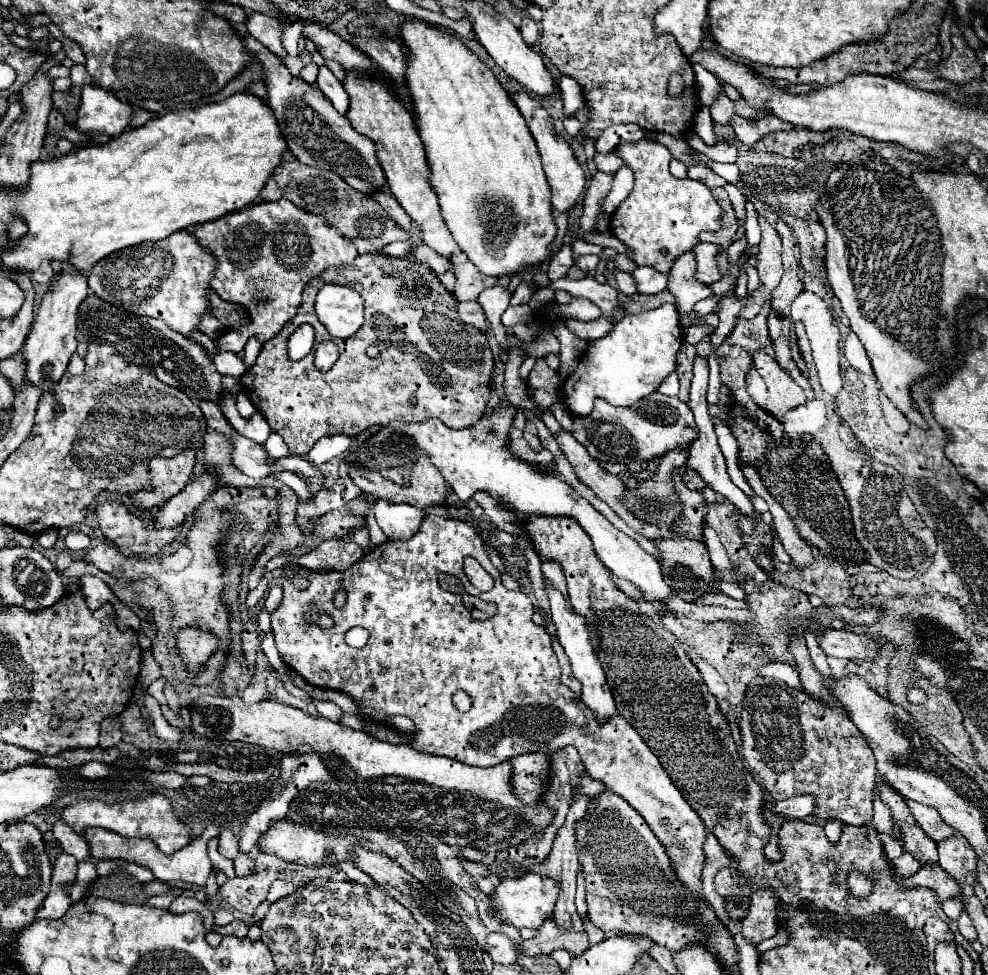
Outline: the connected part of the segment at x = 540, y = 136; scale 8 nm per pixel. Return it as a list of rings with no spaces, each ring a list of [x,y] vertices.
[[[520,92],[520,94],[514,94],[514,102],[516,102],[520,114],[524,116],[536,144],[538,144],[538,150],[540,150],[540,156],[542,156],[542,166],[544,166],[544,172],[546,172],[546,178],[548,178],[548,184],[550,184],[550,190],[552,190],[552,208],[556,212],[574,210],[574,206],[582,200],[582,194],[584,194],[584,188],[586,188],[586,172],[578,164],[570,144],[562,136],[556,134],[550,114],[540,106],[538,100],[528,96],[526,92]]]

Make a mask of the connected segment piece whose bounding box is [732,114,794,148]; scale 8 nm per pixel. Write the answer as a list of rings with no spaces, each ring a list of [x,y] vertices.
[[[766,114],[760,120],[746,120],[742,116],[734,116],[732,128],[734,128],[738,140],[742,144],[746,144],[748,148],[752,148],[764,134],[774,132],[774,130],[788,130],[788,128],[794,128],[794,126],[790,122],[782,122],[780,118],[776,118],[772,114]]]

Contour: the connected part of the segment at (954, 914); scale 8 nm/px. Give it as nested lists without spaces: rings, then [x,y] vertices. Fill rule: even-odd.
[[[956,896],[956,898],[948,898],[948,900],[942,902],[942,910],[944,910],[944,914],[946,914],[948,918],[958,920],[958,916],[960,916],[960,912],[962,912],[962,900],[960,900],[958,896]]]

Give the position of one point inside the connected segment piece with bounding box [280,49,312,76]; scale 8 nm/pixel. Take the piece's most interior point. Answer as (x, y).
(294, 64)

